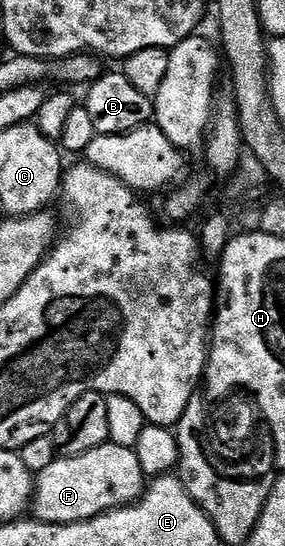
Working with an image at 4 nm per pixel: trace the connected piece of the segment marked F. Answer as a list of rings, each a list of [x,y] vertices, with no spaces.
[[[109,442],[86,454],[57,456],[46,470],[35,473],[30,512],[42,524],[77,524],[135,504],[145,487],[136,449]]]

